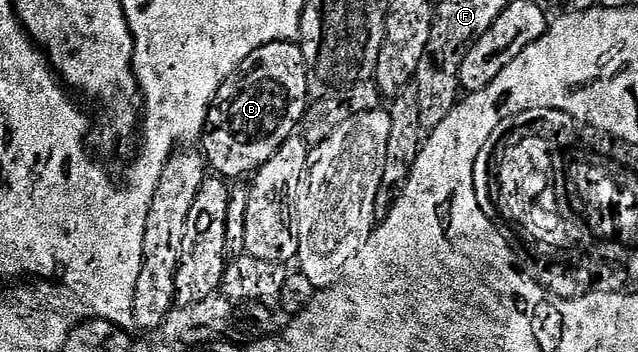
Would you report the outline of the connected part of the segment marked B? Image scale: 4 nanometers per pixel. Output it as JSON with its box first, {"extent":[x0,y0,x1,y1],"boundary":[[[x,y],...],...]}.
{"extent":[202,43,309,182],"boundary":[[[299,43],[259,48],[247,67],[220,87],[208,109],[202,151],[209,169],[228,182],[259,172],[301,127],[309,103],[308,67]]]}

